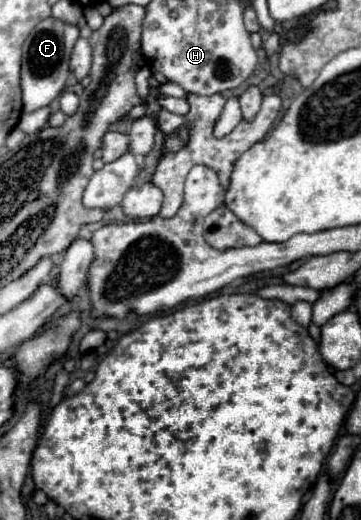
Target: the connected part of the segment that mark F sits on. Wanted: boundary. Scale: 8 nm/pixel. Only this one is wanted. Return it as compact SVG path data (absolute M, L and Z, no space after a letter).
M43 19L27 37L23 45L23 65L21 65L21 89L23 89L23 111L31 113L39 107L47 107L65 87L69 75L69 57L75 41L79 39L79 25L65 23L59 19Z

